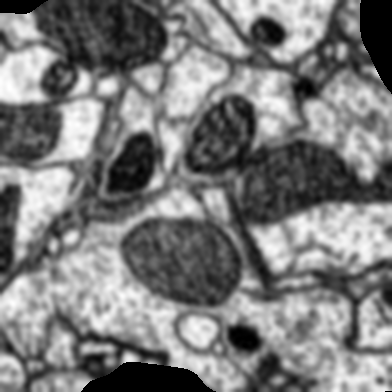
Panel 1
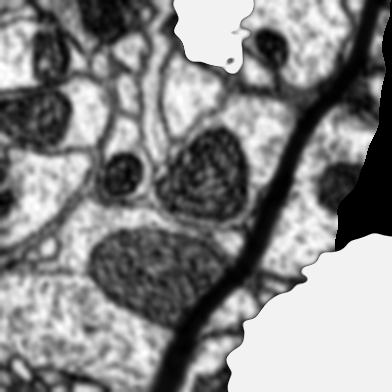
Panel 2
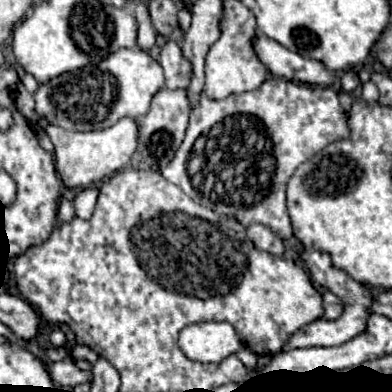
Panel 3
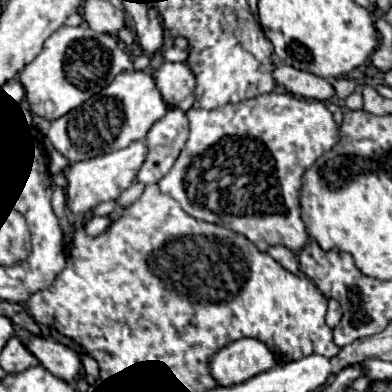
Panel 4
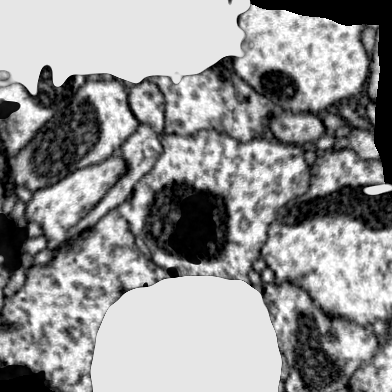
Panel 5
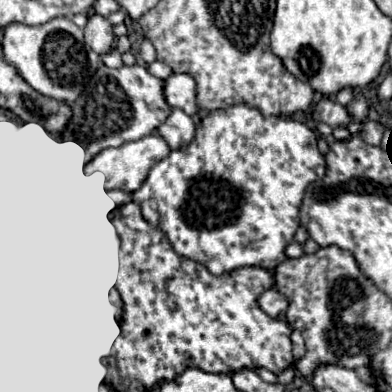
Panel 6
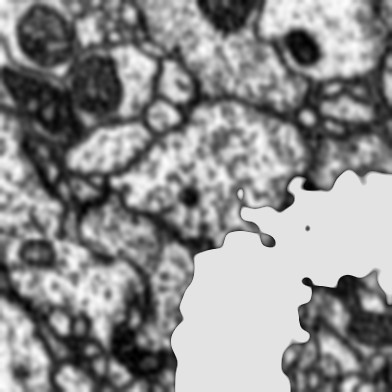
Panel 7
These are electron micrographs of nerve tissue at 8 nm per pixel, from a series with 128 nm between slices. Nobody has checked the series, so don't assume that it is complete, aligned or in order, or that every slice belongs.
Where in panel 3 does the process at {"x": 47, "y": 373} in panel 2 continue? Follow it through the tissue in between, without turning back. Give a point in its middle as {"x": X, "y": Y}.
{"x": 80, "y": 353}

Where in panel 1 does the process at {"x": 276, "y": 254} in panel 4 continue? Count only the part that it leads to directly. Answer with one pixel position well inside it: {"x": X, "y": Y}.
{"x": 217, "y": 202}

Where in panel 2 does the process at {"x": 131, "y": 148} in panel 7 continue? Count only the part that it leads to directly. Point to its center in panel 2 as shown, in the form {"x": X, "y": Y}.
{"x": 36, "y": 188}

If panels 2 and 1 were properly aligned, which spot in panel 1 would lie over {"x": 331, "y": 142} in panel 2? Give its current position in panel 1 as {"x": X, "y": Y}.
{"x": 380, "y": 125}

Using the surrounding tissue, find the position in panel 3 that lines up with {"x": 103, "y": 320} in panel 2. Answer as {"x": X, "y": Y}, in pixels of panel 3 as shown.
{"x": 129, "y": 294}

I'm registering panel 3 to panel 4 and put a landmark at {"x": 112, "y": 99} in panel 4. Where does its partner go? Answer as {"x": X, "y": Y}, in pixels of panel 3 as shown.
{"x": 114, "y": 68}

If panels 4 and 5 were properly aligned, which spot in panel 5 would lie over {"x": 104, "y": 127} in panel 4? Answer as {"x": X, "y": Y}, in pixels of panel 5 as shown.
{"x": 68, "y": 148}

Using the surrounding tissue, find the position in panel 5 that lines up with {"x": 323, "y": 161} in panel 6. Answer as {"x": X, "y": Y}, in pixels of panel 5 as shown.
{"x": 308, "y": 179}

